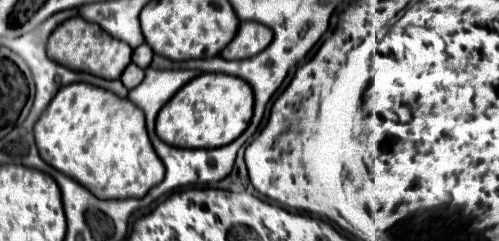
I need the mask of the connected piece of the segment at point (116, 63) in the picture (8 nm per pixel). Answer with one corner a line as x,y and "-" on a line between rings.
79,16
69,18
63,24
59,24
47,40
47,56
51,60
55,60
57,64
67,66
71,70
89,72
89,74
105,78
105,80
117,80
123,74
123,70
131,62
131,52
133,50
125,42
109,36
97,24
87,22

